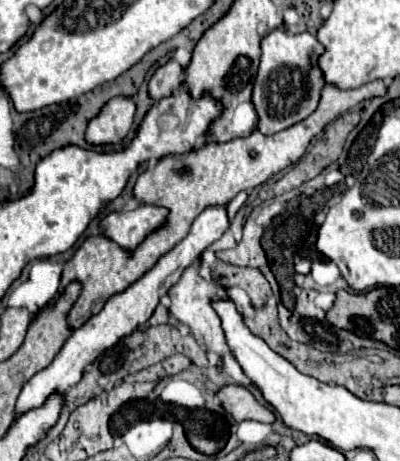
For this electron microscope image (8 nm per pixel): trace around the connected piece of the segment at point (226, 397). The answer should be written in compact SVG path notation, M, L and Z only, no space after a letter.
M224 386L222 390L218 390L216 394L220 398L220 404L222 408L232 414L232 418L236 422L242 422L242 420L258 420L258 422L274 422L274 414L262 406L244 386Z

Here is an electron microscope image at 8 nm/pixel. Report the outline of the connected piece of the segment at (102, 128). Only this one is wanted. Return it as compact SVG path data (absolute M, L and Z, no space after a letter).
M114 96L106 102L106 108L102 108L102 112L98 112L98 116L94 116L94 120L90 120L88 130L86 130L86 140L90 144L114 144L120 142L132 122L134 122L134 100L128 96Z

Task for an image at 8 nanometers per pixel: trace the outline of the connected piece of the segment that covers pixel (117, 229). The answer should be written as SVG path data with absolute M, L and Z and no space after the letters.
M140 204L136 210L122 214L108 214L102 220L102 232L126 250L134 250L150 232L164 224L168 212L160 206Z

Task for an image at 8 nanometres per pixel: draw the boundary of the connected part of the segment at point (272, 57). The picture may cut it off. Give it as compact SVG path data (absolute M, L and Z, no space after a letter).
M276 28L262 40L262 58L252 94L252 102L260 118L258 130L262 134L276 134L286 130L316 110L324 86L322 72L316 66L316 60L322 52L322 44L308 32L286 34L286 30Z

